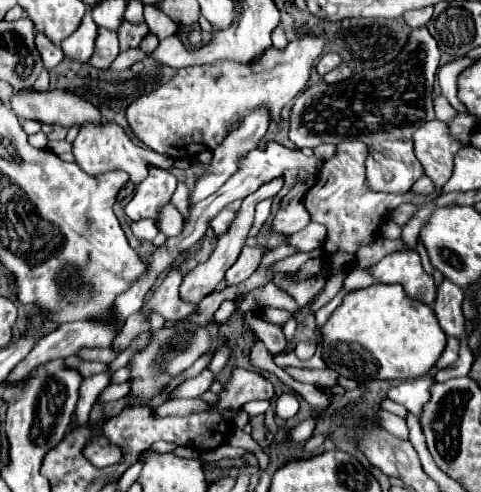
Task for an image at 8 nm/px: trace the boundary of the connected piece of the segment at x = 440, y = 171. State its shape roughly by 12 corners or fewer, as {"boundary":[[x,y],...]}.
{"boundary":[[434,119],[414,133],[414,153],[442,189],[460,145]]}

